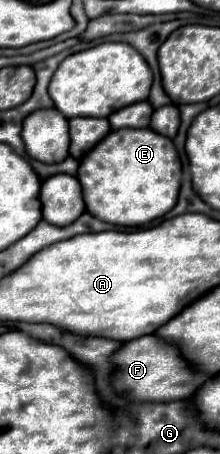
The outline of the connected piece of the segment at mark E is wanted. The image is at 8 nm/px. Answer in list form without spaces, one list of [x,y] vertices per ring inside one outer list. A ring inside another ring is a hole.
[[[122,128],[112,130],[80,160],[76,178],[82,184],[88,214],[116,226],[140,226],[174,208],[182,180],[182,164],[170,138],[150,128]]]

